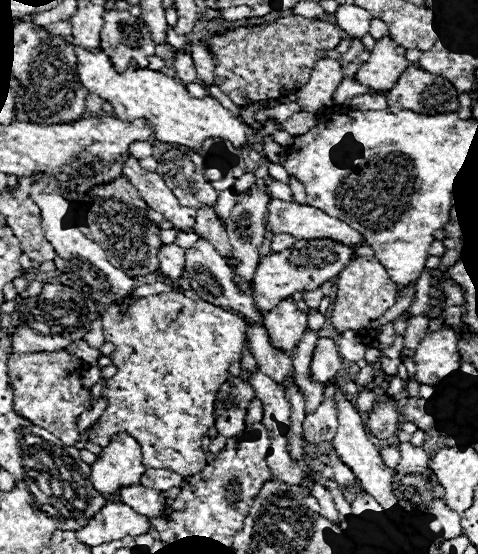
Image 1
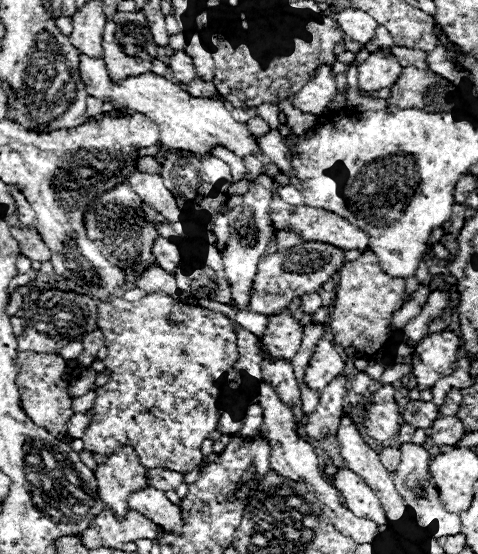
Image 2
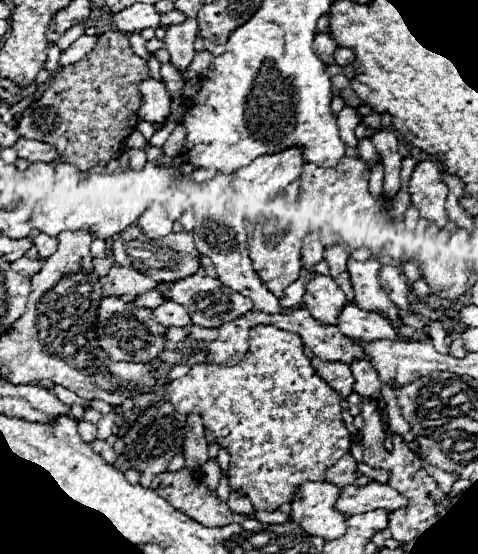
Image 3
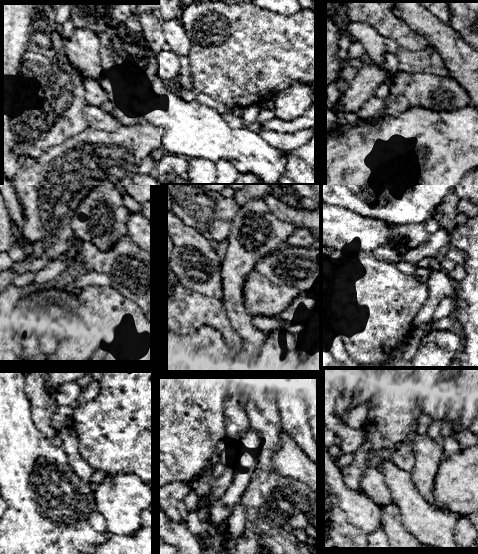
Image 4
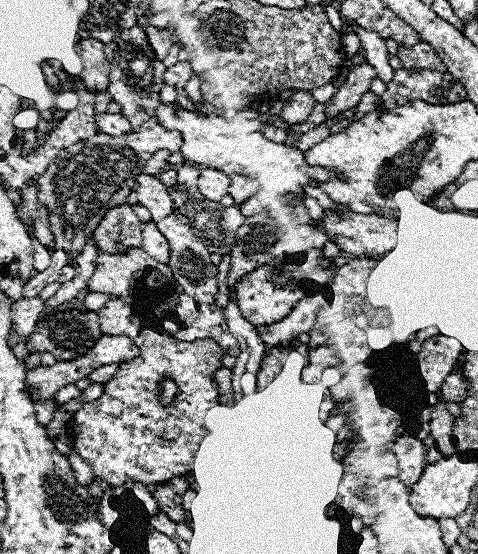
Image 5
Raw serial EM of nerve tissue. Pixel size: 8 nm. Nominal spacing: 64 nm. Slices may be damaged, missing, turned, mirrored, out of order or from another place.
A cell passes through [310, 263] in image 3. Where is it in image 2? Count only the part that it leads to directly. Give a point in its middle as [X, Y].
[311, 302]

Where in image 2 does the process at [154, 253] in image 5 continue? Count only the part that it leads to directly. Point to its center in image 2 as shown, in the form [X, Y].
[167, 255]

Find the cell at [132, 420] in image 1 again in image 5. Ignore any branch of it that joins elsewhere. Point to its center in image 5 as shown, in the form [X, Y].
[126, 435]

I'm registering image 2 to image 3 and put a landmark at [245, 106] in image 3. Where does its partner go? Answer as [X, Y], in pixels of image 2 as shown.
[370, 168]

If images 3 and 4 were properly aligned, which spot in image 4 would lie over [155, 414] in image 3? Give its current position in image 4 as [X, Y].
[61, 295]

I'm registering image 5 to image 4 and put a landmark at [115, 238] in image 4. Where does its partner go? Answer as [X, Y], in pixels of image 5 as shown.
[134, 255]

